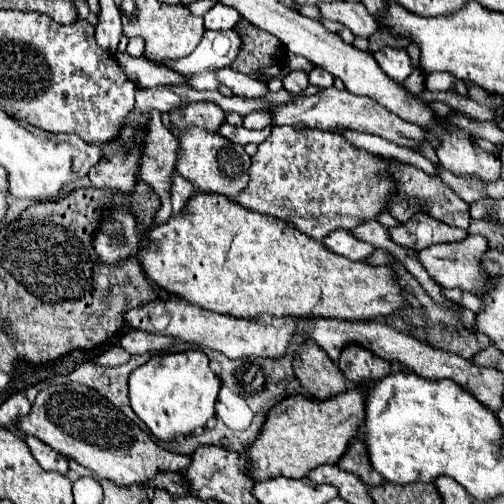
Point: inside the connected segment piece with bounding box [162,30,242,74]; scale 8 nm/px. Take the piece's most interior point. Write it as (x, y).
(216, 49)

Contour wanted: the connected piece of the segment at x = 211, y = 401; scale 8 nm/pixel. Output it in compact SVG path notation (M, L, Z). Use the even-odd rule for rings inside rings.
M186 350L166 356L154 354L128 378L128 398L134 414L158 440L164 442L172 440L176 434L190 434L196 428L204 428L214 416L218 390L220 380L210 370L208 356L202 350Z

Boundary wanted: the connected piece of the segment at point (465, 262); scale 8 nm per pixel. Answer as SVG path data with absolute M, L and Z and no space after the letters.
M468 236L466 240L456 242L456 244L436 244L436 246L424 248L418 252L418 260L440 286L460 288L460 290L480 296L480 292L484 292L484 288L488 286L491 278L490 274L486 274L476 264L476 260L480 260L480 256L486 252L486 248L488 248L488 240L484 236Z

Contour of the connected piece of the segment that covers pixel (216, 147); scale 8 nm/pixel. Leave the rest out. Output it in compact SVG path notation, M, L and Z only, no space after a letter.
M170 124L170 132L178 140L178 160L176 170L192 182L200 192L216 192L224 196L236 196L248 184L250 156L240 144L222 138L218 132L206 132L202 128L176 128Z

